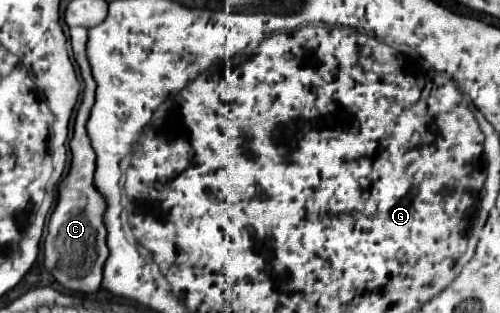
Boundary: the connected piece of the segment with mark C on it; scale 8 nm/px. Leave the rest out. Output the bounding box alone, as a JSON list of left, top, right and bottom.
[45,26,109,292]

